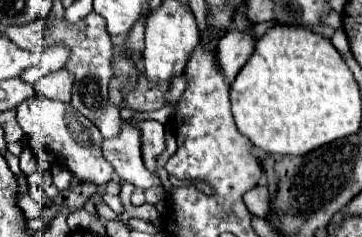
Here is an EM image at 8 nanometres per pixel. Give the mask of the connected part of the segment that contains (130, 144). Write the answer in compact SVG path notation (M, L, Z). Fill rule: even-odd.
M123 121L117 137L103 139L101 151L123 183L133 185L135 189L149 189L151 185L161 183L159 177L151 175L143 163L139 127Z

